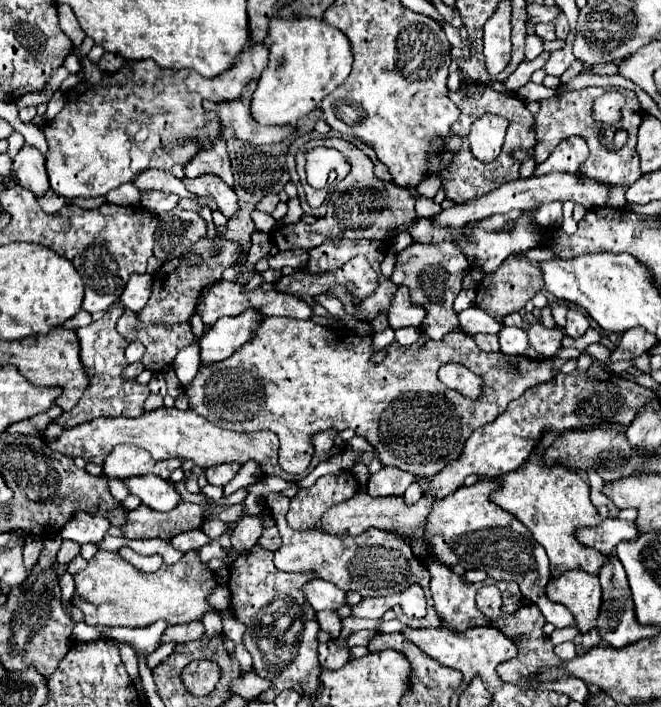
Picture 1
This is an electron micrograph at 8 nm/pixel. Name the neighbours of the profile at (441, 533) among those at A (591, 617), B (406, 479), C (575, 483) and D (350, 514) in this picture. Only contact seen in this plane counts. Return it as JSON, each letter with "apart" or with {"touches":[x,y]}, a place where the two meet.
{"A":{"touches":[558,602]},"B":"apart","C":{"touches":[522,523]},"D":{"touches":[425,533]}}

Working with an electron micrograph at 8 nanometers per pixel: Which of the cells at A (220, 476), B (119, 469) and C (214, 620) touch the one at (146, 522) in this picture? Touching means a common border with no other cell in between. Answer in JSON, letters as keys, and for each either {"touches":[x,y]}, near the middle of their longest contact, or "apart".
{"A":"apart","B":"apart","C":"apart"}

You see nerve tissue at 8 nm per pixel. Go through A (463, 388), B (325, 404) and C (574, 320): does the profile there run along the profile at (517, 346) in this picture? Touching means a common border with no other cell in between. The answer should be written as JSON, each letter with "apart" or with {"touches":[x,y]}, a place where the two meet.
{"A":"apart","B":{"touches":[510,354]},"C":"apart"}

